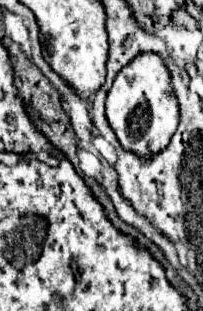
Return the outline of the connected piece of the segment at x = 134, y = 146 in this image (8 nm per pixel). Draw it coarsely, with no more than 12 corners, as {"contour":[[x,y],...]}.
{"contour":[[159,55],[119,71],[105,117],[121,147],[143,159],[179,123]]}

